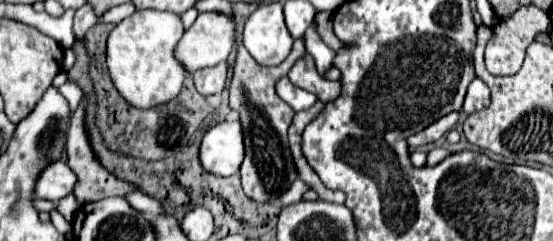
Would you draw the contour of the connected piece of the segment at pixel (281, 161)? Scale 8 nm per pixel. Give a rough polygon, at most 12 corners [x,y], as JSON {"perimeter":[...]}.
{"perimeter":[[295,39],[277,67],[239,47],[229,105],[245,135],[243,191],[273,203],[293,181],[295,111],[275,83],[307,53]]}

